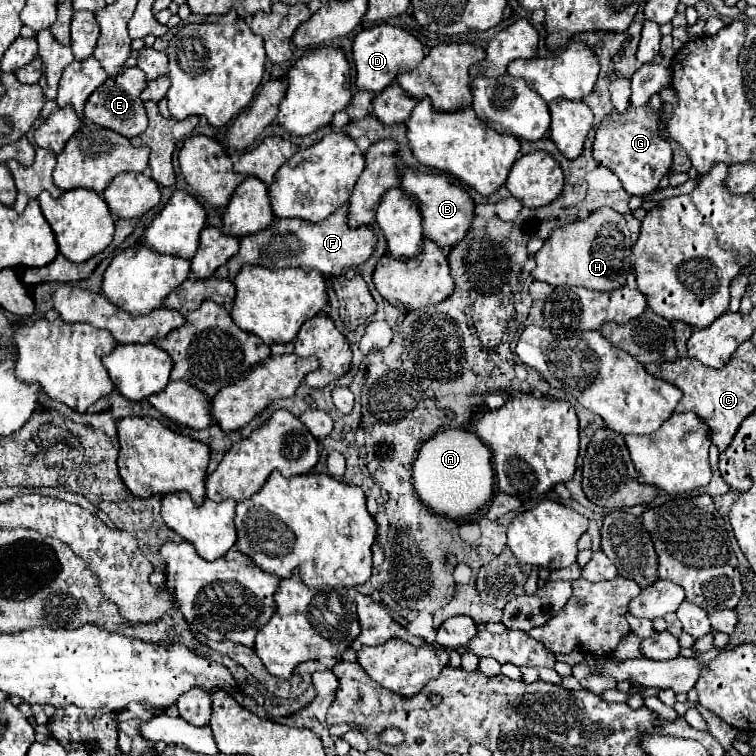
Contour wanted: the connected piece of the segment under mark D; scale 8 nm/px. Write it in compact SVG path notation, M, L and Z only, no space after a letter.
M378 24L362 30L354 38L354 66L356 66L356 86L360 90L382 92L394 82L394 78L406 70L414 70L424 58L424 46L410 32L392 24Z

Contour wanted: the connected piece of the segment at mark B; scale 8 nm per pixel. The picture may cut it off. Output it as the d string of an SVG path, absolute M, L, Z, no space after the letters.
M412 168L402 170L402 190L406 190L410 196L414 196L420 202L422 228L426 238L434 240L440 248L446 248L446 246L452 248L460 240L464 240L464 236L472 226L474 206L476 206L476 202L468 196L468 192L450 184L444 174L428 174Z

